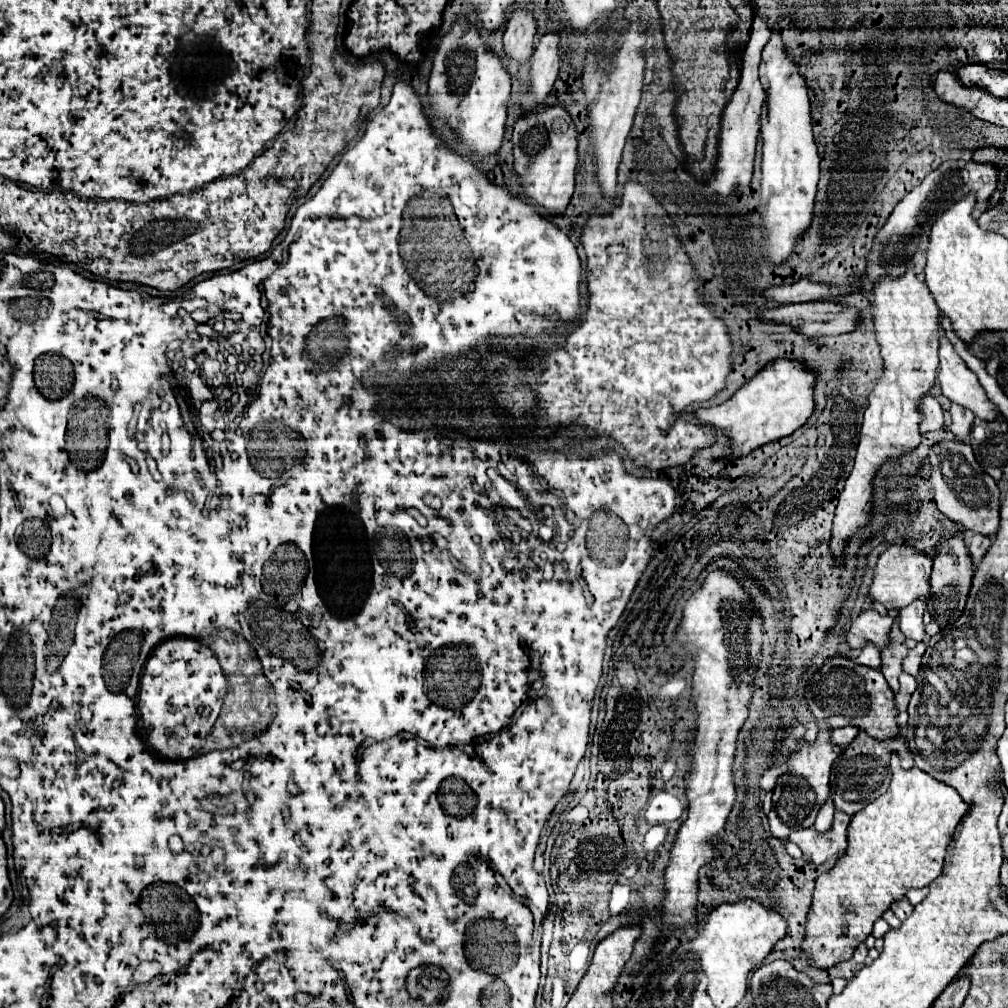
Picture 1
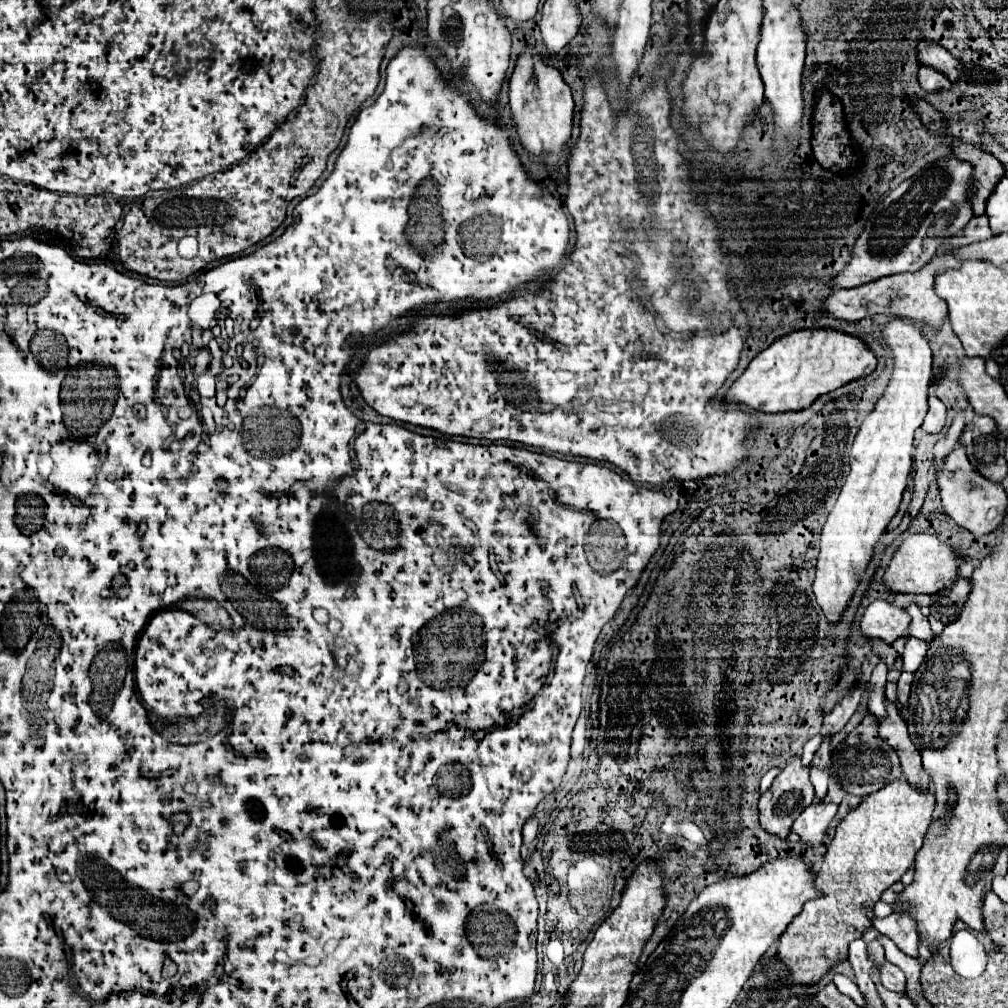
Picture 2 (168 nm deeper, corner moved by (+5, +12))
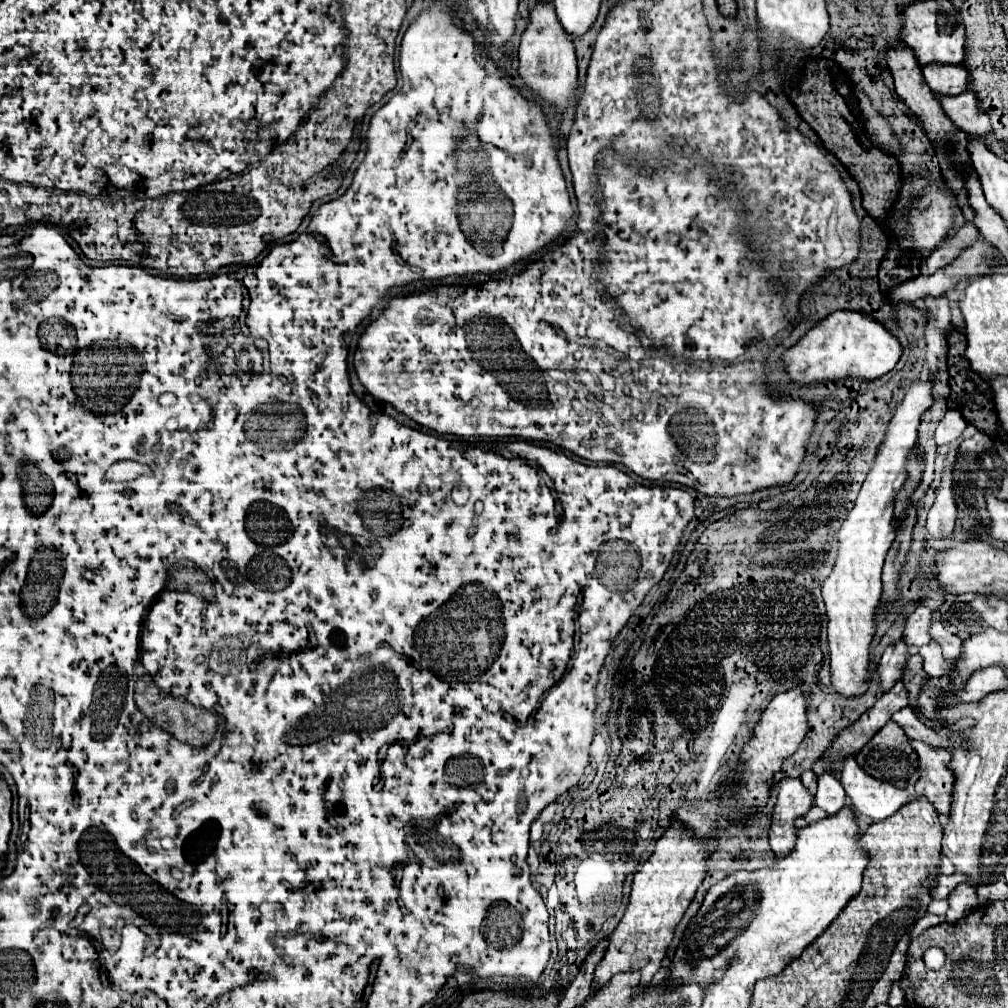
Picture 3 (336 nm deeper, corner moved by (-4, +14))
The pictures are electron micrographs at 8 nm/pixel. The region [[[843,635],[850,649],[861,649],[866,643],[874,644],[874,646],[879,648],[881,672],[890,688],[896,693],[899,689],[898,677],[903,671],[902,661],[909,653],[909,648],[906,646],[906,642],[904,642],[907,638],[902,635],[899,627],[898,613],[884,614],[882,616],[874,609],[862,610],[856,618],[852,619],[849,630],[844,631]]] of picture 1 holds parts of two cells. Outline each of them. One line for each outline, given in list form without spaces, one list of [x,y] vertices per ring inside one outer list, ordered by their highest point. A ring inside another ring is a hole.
[[[874,609],[862,610],[852,619],[849,630],[844,631],[843,635],[850,649],[861,649],[866,643],[880,649],[889,641],[892,624],[892,613],[882,616]]]
[[[893,614],[893,624],[889,633],[889,641],[880,648],[881,672],[894,693],[899,689],[899,674],[903,671],[902,661],[909,653],[909,648],[904,642],[907,638],[902,635],[899,627],[899,615]]]

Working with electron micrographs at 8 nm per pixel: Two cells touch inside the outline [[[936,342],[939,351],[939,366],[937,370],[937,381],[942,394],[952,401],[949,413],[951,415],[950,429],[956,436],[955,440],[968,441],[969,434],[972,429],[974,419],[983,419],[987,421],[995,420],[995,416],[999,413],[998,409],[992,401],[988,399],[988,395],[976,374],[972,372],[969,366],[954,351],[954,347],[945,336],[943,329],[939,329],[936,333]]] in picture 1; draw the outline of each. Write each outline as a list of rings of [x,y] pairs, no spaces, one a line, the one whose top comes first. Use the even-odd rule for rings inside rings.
[[[943,329],[937,331],[936,342],[939,351],[937,381],[942,394],[952,403],[971,410],[977,419],[995,420],[998,409],[988,399],[976,374],[954,351]]]
[[[955,403],[951,405],[949,409],[952,419],[950,429],[956,436],[955,440],[968,441],[972,424],[974,419],[977,419],[977,416],[971,410],[963,408],[963,406]]]

